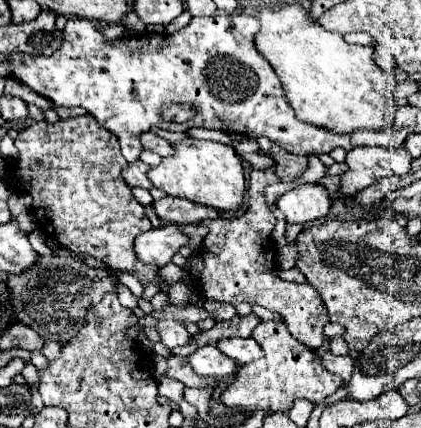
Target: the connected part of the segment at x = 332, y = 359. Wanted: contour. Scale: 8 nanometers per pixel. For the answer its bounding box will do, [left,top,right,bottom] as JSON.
[317,349,353,381]

